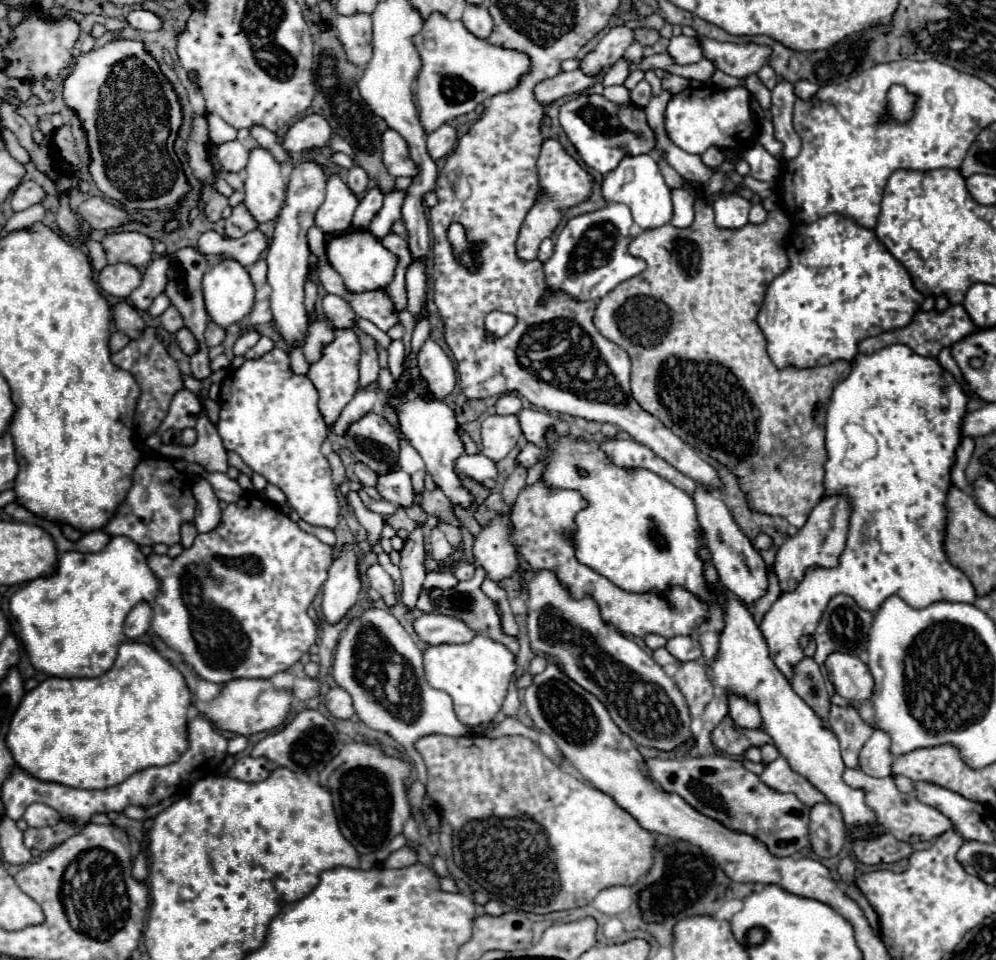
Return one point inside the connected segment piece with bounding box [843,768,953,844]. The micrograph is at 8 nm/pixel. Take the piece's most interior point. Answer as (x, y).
(903, 815)

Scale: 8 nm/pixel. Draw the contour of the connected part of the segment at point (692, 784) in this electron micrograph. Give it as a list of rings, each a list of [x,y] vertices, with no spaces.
[[[715,754],[715,756],[681,758],[681,760],[677,760],[677,758],[673,758],[673,760],[653,758],[653,760],[647,760],[645,766],[649,768],[649,774],[653,776],[653,780],[657,780],[657,784],[661,784],[661,788],[665,788],[665,792],[679,794],[697,812],[719,820],[723,826],[727,826],[731,830],[747,832],[747,834],[759,838],[777,856],[791,856],[809,844],[809,830],[807,830],[809,812],[811,812],[809,806],[805,808],[805,804],[801,804],[793,794],[781,794],[781,792],[771,790],[769,786],[765,786],[759,780],[759,776],[749,772],[739,760],[735,760],[731,756],[717,756]]]

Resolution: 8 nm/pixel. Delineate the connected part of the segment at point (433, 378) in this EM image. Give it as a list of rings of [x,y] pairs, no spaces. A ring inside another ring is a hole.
[[[429,338],[420,349],[417,360],[421,380],[429,384],[429,392],[433,392],[437,400],[443,400],[447,394],[453,392],[455,370],[453,370],[451,360],[447,358],[447,354],[441,350],[437,342]]]

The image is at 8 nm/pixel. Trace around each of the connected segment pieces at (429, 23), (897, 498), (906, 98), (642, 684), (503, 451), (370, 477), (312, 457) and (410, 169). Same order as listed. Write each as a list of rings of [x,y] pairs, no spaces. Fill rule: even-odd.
[[[439,12],[425,18],[421,32],[413,36],[413,44],[423,62],[417,78],[415,98],[419,104],[421,124],[427,132],[437,130],[451,118],[473,112],[483,100],[515,88],[519,76],[529,68],[527,54],[479,40],[463,26],[463,22],[451,22]]]
[[[903,344],[887,346],[871,356],[857,356],[851,374],[833,388],[825,422],[829,458],[823,484],[825,496],[847,494],[851,498],[851,528],[839,568],[809,568],[801,584],[793,592],[781,594],[759,624],[759,630],[769,644],[769,656],[787,680],[793,678],[793,668],[803,658],[799,638],[815,632],[823,610],[837,594],[855,598],[855,602],[869,612],[877,612],[877,608],[881,608],[893,594],[901,596],[913,608],[927,608],[937,600],[963,604],[975,602],[977,594],[973,584],[959,568],[947,562],[943,552],[945,498],[953,486],[951,470],[955,466],[955,450],[961,444],[965,404],[965,392],[961,392],[961,386],[937,360],[913,354]]]
[[[891,86],[887,98],[889,98],[889,112],[895,120],[905,122],[911,118],[913,106],[915,106],[915,96],[911,96],[903,86]]]
[[[549,570],[523,574],[523,580],[527,586],[527,594],[529,594],[527,628],[529,628],[531,648],[535,652],[553,656],[557,664],[561,666],[561,670],[571,680],[575,680],[579,686],[583,686],[585,690],[589,690],[601,700],[601,704],[609,710],[613,722],[621,728],[621,732],[625,732],[639,746],[649,746],[649,748],[671,752],[683,744],[693,744],[691,712],[677,684],[663,672],[663,668],[645,650],[641,650],[633,640],[625,638],[623,634],[613,632],[613,628],[609,628],[601,620],[599,608],[593,598],[585,596],[583,600],[573,600],[569,592],[563,590],[563,586],[557,582],[555,574]]]
[[[499,414],[487,416],[483,420],[481,436],[483,436],[481,454],[485,454],[493,462],[503,460],[521,438],[517,416],[499,416]]]
[[[361,462],[355,464],[355,476],[363,486],[375,486],[377,484],[377,474],[371,468],[367,468],[365,464],[361,464]]]
[[[273,348],[261,358],[245,360],[241,368],[223,378],[217,432],[225,450],[237,452],[253,472],[279,486],[305,522],[333,530],[339,522],[339,500],[329,462],[321,454],[327,426],[317,400],[313,382],[293,374],[289,352]]]
[[[391,128],[381,134],[383,148],[383,164],[391,176],[415,176],[417,168],[409,158],[407,142]]]

